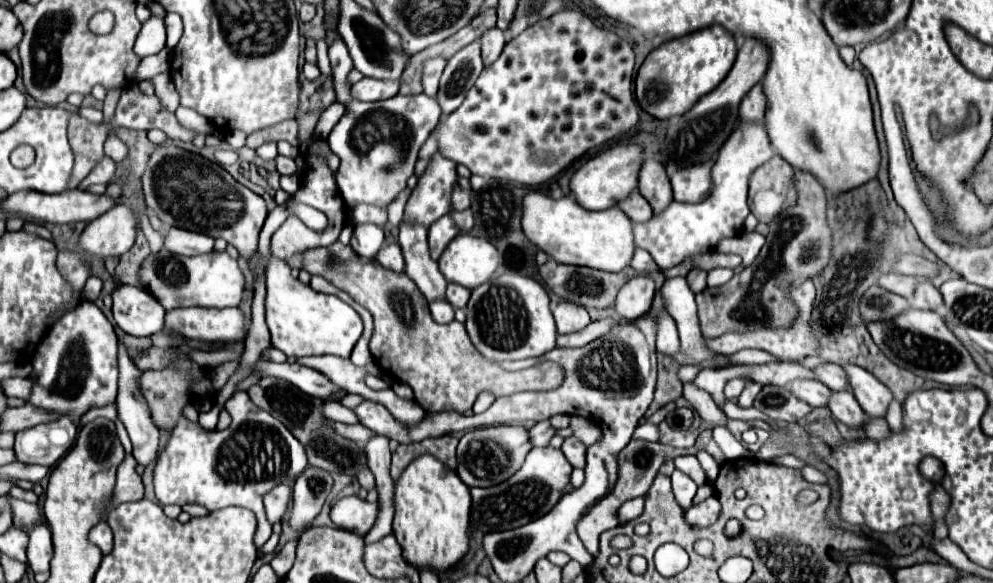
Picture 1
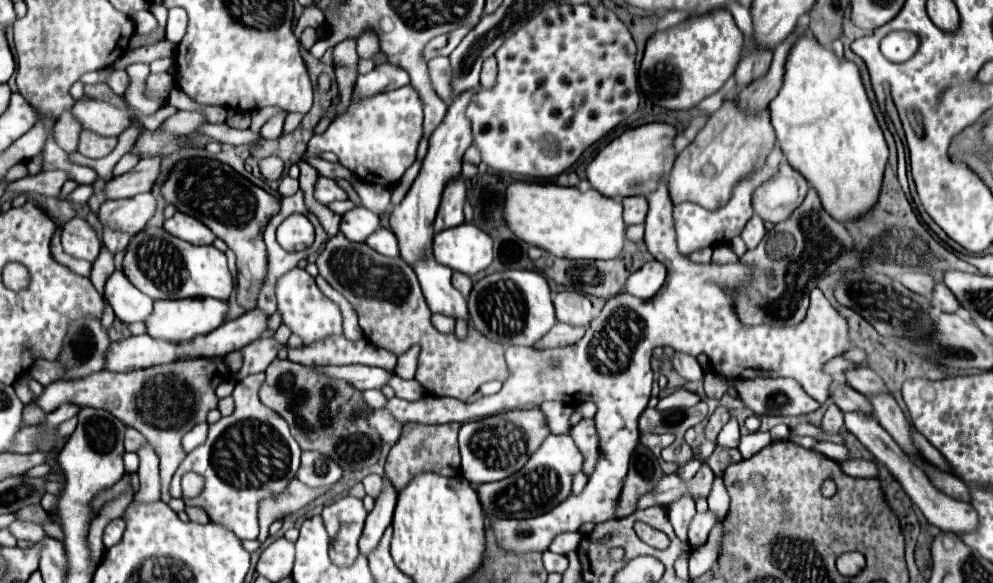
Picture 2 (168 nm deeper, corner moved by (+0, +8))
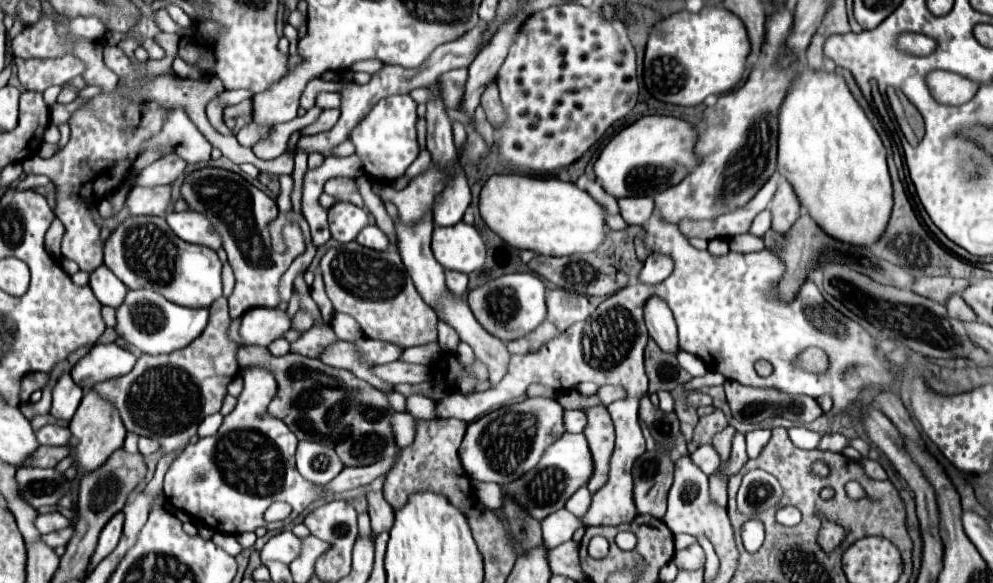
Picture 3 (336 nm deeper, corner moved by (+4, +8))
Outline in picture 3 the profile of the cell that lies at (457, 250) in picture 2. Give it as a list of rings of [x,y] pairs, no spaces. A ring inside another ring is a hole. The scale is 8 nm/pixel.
[[[465,222],[455,226],[435,226],[431,248],[437,262],[447,270],[469,274],[479,270],[485,262],[485,244],[479,232]]]

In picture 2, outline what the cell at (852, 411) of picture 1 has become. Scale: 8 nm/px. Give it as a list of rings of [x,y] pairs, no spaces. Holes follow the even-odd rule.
[[[843,412],[845,418],[845,428],[855,434],[859,438],[859,442],[881,462],[885,464],[893,476],[901,482],[903,490],[909,494],[909,498],[913,500],[913,504],[917,504],[917,508],[923,512],[923,516],[927,518],[929,524],[937,526],[943,532],[973,532],[977,528],[977,512],[973,510],[973,506],[969,502],[961,502],[955,498],[949,498],[945,494],[941,494],[925,476],[925,472],[921,472],[917,466],[913,466],[913,462],[903,454],[903,450],[899,448],[899,444],[887,434],[885,428],[881,428],[881,424],[869,416],[869,414],[861,414],[861,412]]]

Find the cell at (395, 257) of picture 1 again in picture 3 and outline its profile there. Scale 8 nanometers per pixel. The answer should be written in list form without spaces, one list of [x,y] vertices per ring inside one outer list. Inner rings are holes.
[[[365,226],[365,228],[357,234],[355,242],[359,242],[359,244],[365,246],[365,248],[373,248],[373,250],[387,250],[387,248],[389,248],[387,236],[385,236],[377,226]]]

